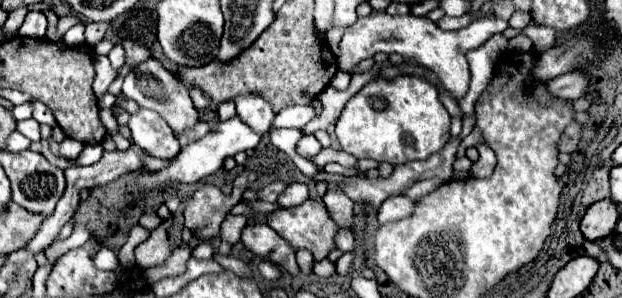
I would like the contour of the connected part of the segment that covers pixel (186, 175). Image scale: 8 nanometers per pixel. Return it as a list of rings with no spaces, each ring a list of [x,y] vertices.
[[[238,116],[230,118],[230,120],[224,120],[224,122],[218,122],[214,130],[210,130],[204,138],[200,138],[198,142],[194,144],[188,144],[186,148],[182,148],[182,152],[172,160],[170,166],[154,172],[154,174],[148,174],[148,176],[140,176],[138,184],[144,188],[144,190],[150,190],[158,184],[164,184],[164,182],[170,182],[170,180],[176,180],[176,182],[184,182],[184,184],[192,184],[196,180],[202,180],[210,174],[214,174],[228,156],[234,156],[242,150],[252,150],[258,146],[260,142],[260,134],[256,134],[246,122],[242,122]]]

